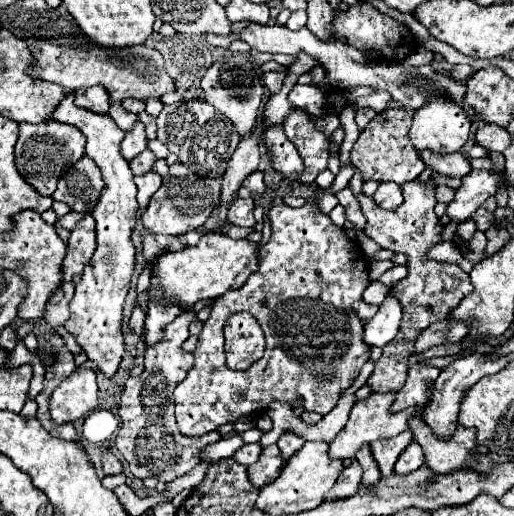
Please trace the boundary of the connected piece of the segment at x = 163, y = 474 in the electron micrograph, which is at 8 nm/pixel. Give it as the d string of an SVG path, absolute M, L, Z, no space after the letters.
M181 313L171 325L163 329L165 337L145 351L145 371L139 377L129 377L125 383L125 391L119 403L119 419L121 427L115 437L115 445L123 459L129 463L129 469L135 477L147 479L155 477L163 483L169 483L185 473L189 473L197 463L201 463L201 451L219 441L222 436L218 431L209 432L200 437L185 437L175 423L171 403L173 389L181 383L191 365L193 353L183 351L183 341L189 337L189 321L195 313Z

